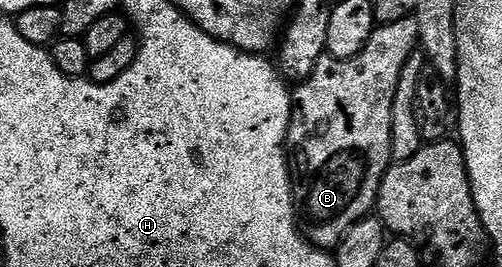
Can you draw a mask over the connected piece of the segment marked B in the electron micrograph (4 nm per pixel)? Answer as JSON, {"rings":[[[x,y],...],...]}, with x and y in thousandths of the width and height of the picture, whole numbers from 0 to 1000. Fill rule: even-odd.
{"rings":[[[827,60],[759,94],[741,120],[737,161],[729,161],[713,206],[687,228],[651,206],[637,213],[622,277],[588,322],[570,584],[578,607],[582,742],[598,869],[633,933],[653,940],[675,918],[689,865],[749,779],[765,648],[783,614],[777,476],[793,296],[801,251],[809,251],[809,221],[831,195],[835,146]]]}

